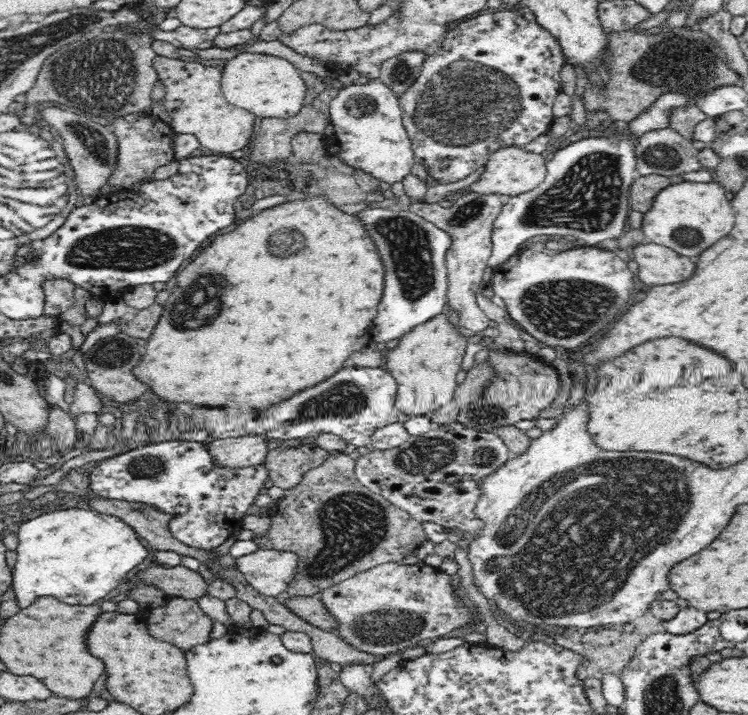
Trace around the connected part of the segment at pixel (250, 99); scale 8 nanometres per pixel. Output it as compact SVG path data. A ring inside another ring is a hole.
M244 52L223 64L222 90L228 102L250 112L260 119L288 120L304 108L306 84L299 71L289 60L265 54Z

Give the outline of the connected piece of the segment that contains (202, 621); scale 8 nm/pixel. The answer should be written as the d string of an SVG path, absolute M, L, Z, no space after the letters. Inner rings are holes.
M175 597L166 601L166 604L144 606L144 608L140 608L138 615L146 623L147 632L154 639L172 643L185 651L197 644L211 641L214 628L216 628L215 620L202 610L201 604L195 599Z

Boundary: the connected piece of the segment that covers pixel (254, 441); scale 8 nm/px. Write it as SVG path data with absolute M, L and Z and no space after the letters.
M250 433L208 440L219 464L246 466L267 462L272 442L266 433Z

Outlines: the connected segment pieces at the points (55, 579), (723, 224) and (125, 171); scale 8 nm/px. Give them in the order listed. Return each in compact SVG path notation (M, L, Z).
M92 508L43 513L23 522L17 536L12 590L20 610L42 596L56 596L72 606L92 606L110 592L124 589L126 574L148 555L127 524Z
M682 182L664 188L654 206L644 214L642 230L647 242L661 244L684 256L700 256L718 240L722 240L732 228L731 201L726 199L725 190L715 182Z
M131 115L114 120L110 128L120 143L120 162L118 171L113 176L114 186L120 191L130 192L134 182L152 177L156 168L174 160L172 139L176 132L169 124L156 118Z

